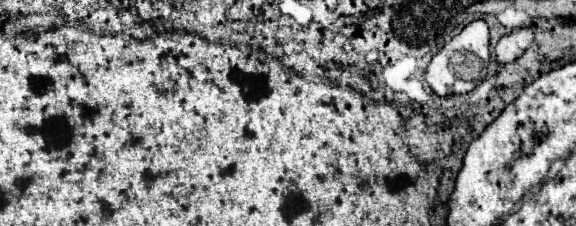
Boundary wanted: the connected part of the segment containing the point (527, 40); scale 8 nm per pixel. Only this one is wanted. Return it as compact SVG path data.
M530 27L516 29L510 35L504 35L496 45L496 59L498 63L510 63L518 59L534 41L534 31Z

